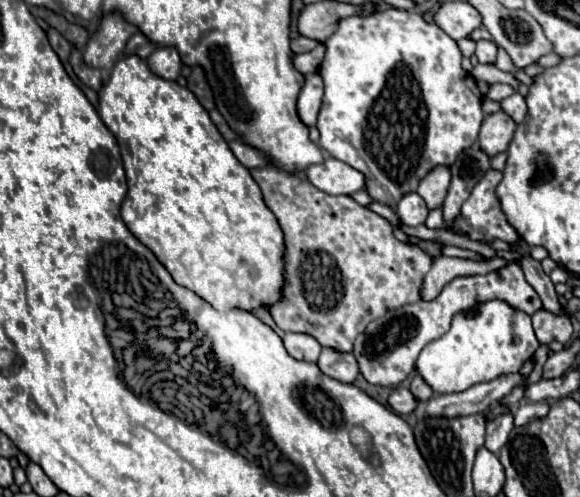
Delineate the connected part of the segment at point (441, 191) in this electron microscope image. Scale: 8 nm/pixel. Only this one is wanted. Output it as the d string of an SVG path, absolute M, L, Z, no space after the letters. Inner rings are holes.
M434 168L420 182L420 186L418 186L416 192L424 198L428 210L434 210L434 208L442 206L444 196L448 192L448 186L450 186L450 170L448 168Z

